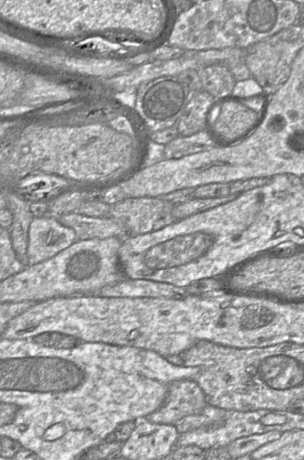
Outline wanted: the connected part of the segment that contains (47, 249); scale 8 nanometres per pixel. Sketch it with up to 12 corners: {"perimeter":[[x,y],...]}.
{"perimeter":[[54,216],[34,217],[27,265],[43,262],[77,241]]}

